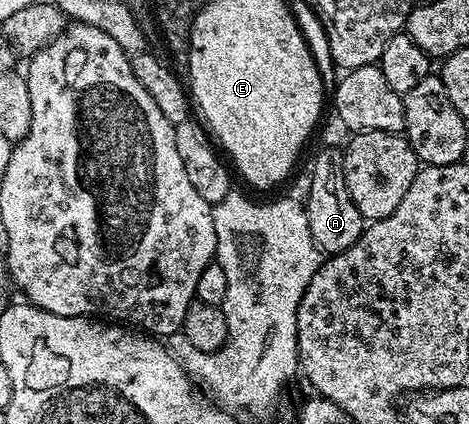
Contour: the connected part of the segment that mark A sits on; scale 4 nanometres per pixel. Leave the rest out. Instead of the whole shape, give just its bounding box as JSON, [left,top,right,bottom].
[305,148,364,254]

